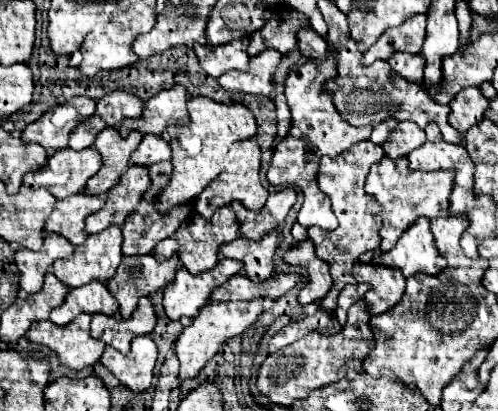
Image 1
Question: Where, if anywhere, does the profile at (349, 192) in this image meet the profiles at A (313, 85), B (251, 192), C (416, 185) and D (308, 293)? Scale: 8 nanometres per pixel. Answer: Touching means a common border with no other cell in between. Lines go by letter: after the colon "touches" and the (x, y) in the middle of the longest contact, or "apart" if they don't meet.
A: touches (324, 192)
B: apart
C: touches (376, 201)
D: touches (329, 269)

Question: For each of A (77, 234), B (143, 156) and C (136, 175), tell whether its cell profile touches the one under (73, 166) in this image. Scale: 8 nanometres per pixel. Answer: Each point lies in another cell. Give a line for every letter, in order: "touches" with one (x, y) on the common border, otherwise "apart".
A: touches (70, 195)
B: apart
C: apart

